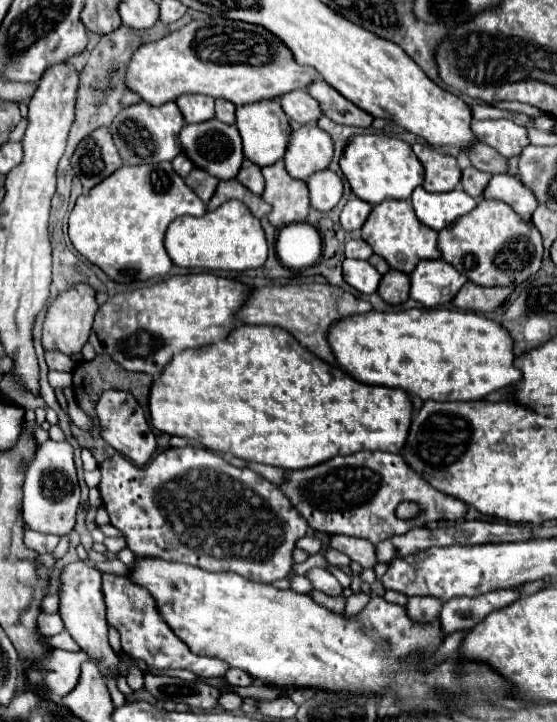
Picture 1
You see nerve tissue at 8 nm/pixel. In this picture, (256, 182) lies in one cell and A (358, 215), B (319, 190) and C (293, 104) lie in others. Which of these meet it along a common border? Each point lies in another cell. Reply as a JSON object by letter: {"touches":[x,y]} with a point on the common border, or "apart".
{"A":"apart","B":"apart","C":"apart"}

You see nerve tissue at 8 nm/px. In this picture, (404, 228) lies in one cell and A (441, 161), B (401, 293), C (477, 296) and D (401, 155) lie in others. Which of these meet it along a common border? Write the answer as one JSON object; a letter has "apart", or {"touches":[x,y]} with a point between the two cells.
{"A":"apart","B":{"touches":[400,271]},"C":"apart","D":{"touches":[391,199]}}

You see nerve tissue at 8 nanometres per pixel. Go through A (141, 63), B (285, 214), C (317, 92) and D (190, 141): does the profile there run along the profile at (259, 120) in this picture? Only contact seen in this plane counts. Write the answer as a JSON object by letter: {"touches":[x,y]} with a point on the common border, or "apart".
{"A":{"touches":[257,101]},"B":{"touches":[272,163]},"C":"apart","D":{"touches":[241,140]}}

